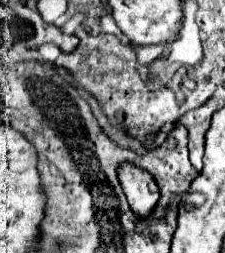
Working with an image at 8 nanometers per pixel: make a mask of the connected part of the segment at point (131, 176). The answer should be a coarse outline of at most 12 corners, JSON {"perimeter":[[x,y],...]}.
{"perimeter":[[136,166],[120,168],[120,184],[140,218],[154,212],[160,190]]}

